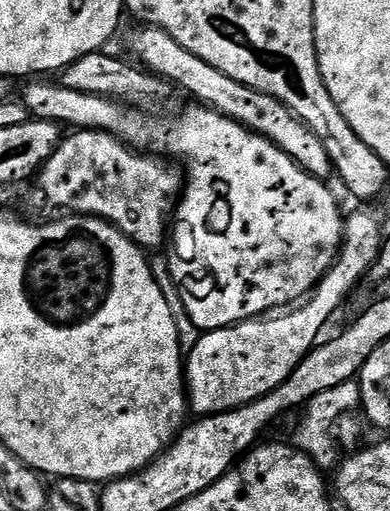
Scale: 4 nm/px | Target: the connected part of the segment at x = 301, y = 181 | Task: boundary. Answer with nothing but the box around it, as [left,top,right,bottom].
[21,80,344,332]

